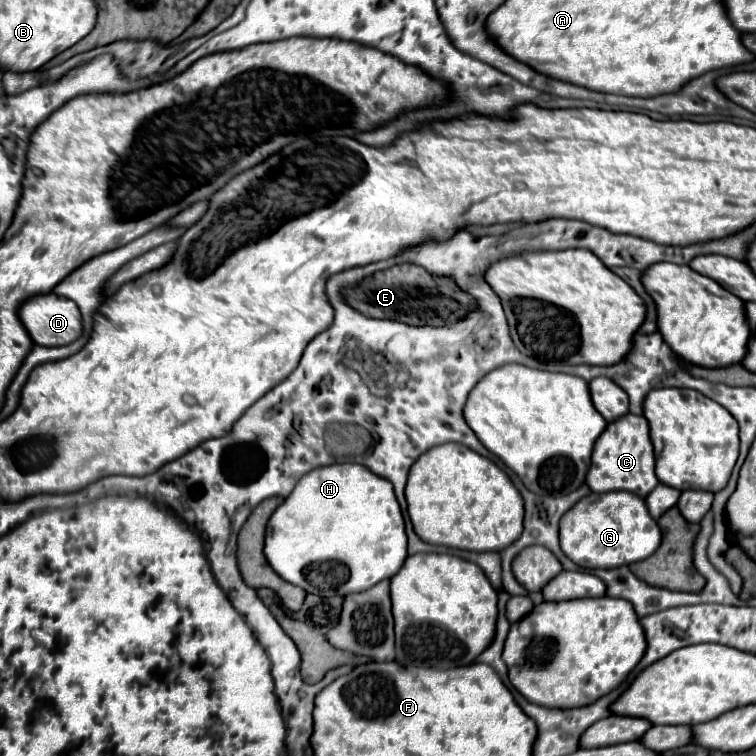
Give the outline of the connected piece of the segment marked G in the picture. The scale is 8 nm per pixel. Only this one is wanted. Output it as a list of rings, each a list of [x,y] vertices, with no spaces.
[[[606,492],[606,494],[588,494],[578,500],[568,514],[560,520],[560,546],[564,554],[582,568],[616,568],[632,562],[640,562],[656,552],[660,546],[660,528],[656,520],[648,514],[648,508],[642,498],[632,492]]]

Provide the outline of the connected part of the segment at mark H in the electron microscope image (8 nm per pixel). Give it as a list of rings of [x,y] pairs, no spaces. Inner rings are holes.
[[[354,462],[330,464],[310,470],[298,480],[290,496],[284,498],[282,506],[278,506],[276,512],[270,516],[266,526],[264,556],[268,558],[268,564],[280,578],[288,580],[294,586],[300,586],[310,594],[330,596],[328,592],[334,592],[338,596],[344,596],[368,590],[384,578],[392,578],[408,556],[404,518],[400,504],[394,496],[392,484],[386,478],[380,478],[374,472],[370,472],[366,466]],[[336,566],[338,570],[342,570],[344,566],[348,570],[348,576],[340,576],[340,580],[336,574]]]

